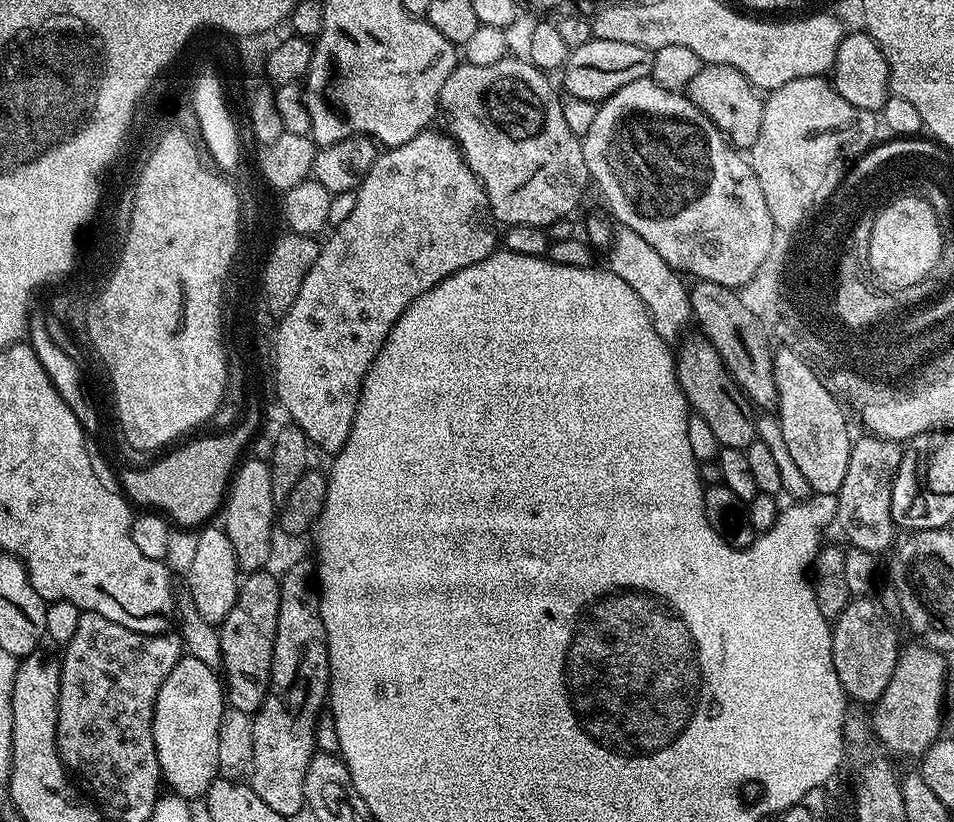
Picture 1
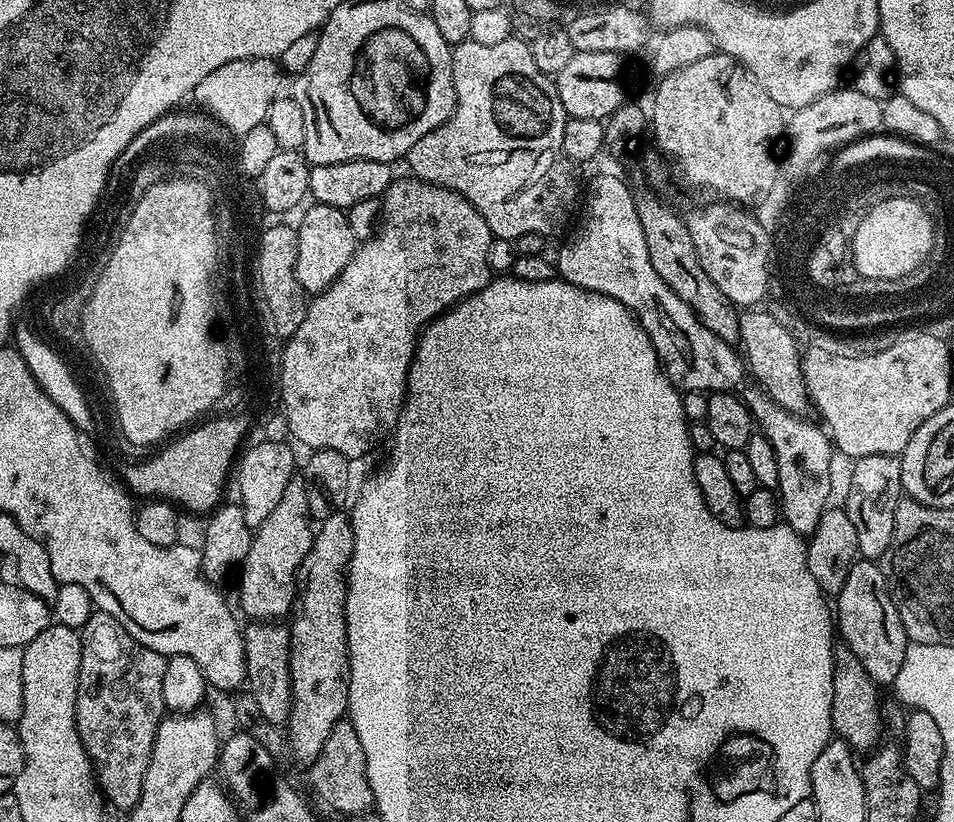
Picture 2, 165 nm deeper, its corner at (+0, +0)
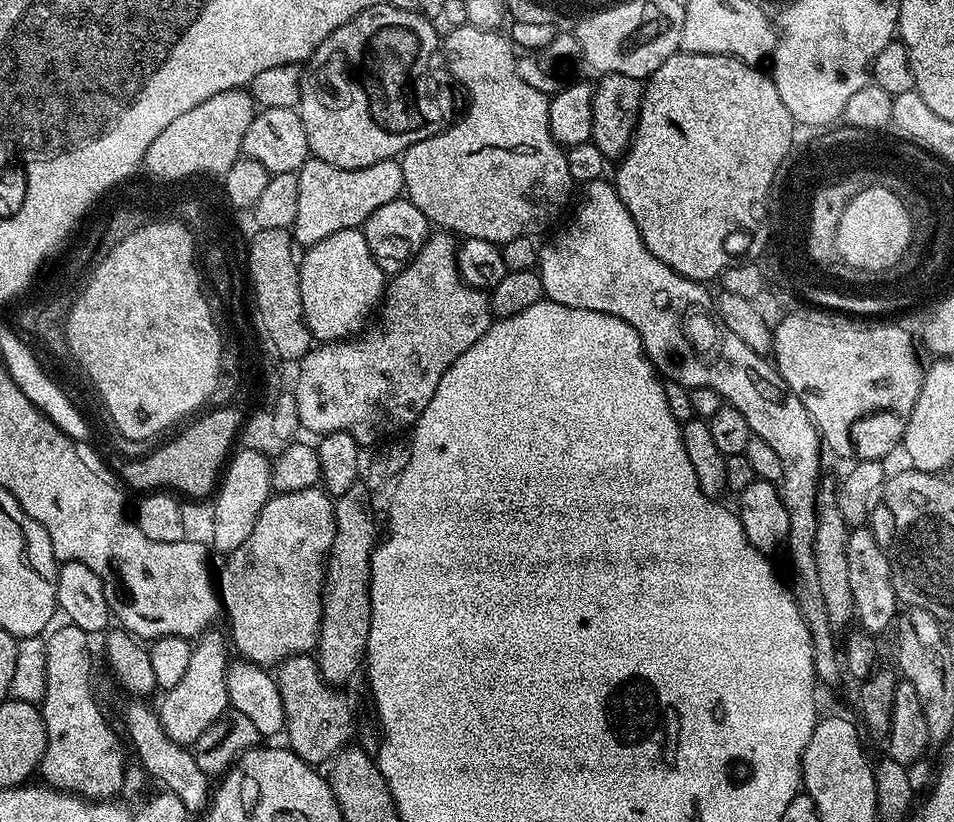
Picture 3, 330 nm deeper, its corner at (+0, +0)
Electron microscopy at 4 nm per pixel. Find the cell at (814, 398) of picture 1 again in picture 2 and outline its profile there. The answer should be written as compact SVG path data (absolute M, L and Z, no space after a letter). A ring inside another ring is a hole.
M747 309L741 313L739 320L739 343L741 347L744 346L742 354L749 373L754 374L757 385L784 409L796 415L805 415L811 407L811 400L801 368L801 345L798 346L793 334L776 317L760 310L762 309Z

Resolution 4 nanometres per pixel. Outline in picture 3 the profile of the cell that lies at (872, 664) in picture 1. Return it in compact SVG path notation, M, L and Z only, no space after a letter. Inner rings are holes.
M861 526L849 531L846 563L850 565L850 591L854 593L855 619L859 627L871 634L879 634L887 628L889 631L898 615L898 601L892 585L892 562L885 545L874 538L871 528Z

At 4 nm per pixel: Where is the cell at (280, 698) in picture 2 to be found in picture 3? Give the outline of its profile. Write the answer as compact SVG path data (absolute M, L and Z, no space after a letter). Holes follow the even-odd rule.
M312 654L303 656L291 656L286 658L275 669L274 679L278 686L278 694L282 694L282 706L284 707L283 735L288 736L287 747L298 754L307 764L313 766L327 765L337 752L349 747L352 736L352 708L348 700L343 696L339 687L327 684L316 665L316 657Z

